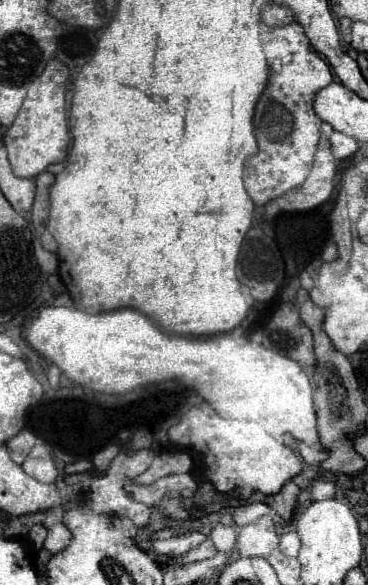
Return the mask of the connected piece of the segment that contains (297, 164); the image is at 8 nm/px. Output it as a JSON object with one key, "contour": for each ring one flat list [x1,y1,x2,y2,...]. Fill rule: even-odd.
{"contour":[[298,23,286,27,280,45,272,45,268,51,268,61,272,67,270,87,260,97,254,119,260,151,248,159,244,169,244,187,256,205,264,205,306,181,322,123,312,109,312,99,333,77,327,61,310,47,308,37]]}

